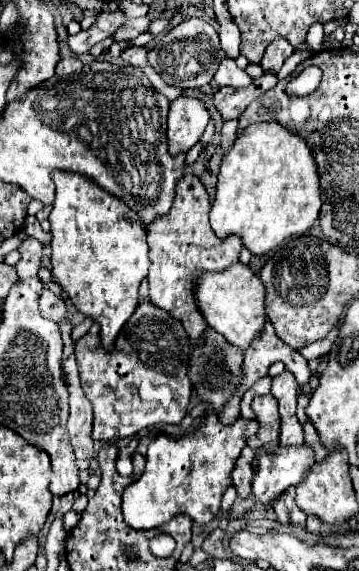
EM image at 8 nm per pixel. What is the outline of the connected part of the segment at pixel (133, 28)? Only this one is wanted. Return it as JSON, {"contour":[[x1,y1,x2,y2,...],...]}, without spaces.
{"contour":[[138,17,138,19,128,19,122,27,116,29,116,33,112,35,112,41,130,41,134,37,138,37,140,33,144,33,150,25,148,17]]}

